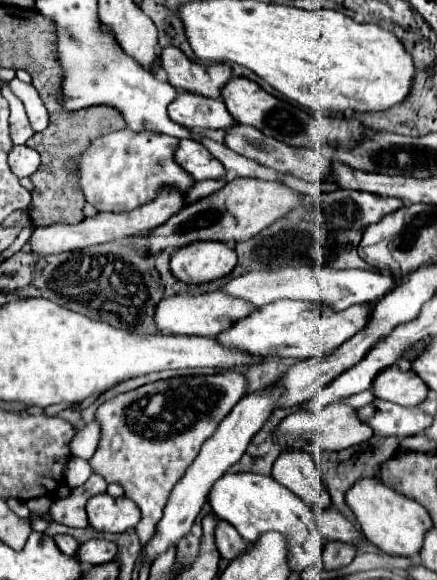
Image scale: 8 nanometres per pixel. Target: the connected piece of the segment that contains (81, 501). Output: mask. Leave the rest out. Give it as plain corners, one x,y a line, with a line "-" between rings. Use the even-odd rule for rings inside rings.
91,474
83,486
71,490
67,498
57,498
51,504
51,510
49,510
51,520
57,524
73,526
73,528
85,528
89,524
87,512
85,512
87,500
105,490
107,490
107,482
99,474

